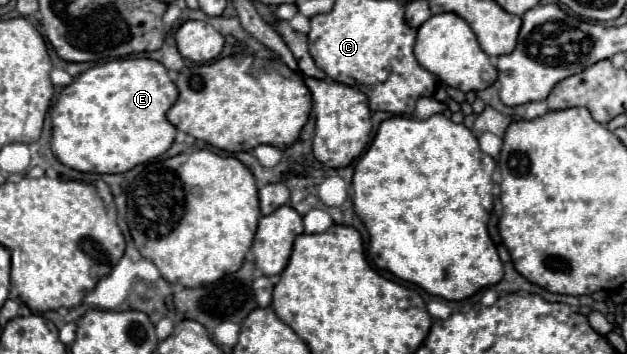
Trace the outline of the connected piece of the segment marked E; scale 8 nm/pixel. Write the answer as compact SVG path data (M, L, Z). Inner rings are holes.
M124 58L95 65L66 86L50 108L52 152L64 166L80 172L128 172L172 146L176 128L166 120L166 112L176 100L174 82L156 60Z

